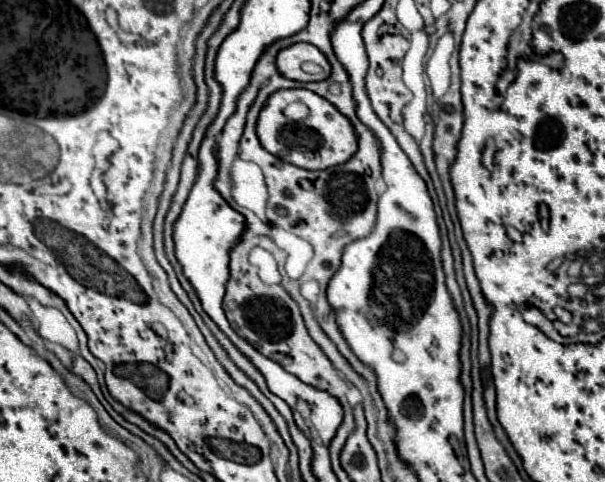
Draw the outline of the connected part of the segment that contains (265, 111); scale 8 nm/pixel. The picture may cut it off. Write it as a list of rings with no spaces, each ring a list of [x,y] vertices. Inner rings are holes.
[[[280,89],[276,93],[272,93],[266,101],[266,105],[260,109],[258,121],[256,121],[256,137],[260,141],[260,145],[272,153],[274,157],[292,163],[300,169],[328,169],[332,165],[340,165],[346,163],[358,149],[356,143],[356,133],[350,125],[350,121],[332,105],[328,103],[324,97],[308,91],[308,89]],[[300,101],[310,109],[310,115],[296,123],[290,121],[288,117],[284,117],[284,107]]]

